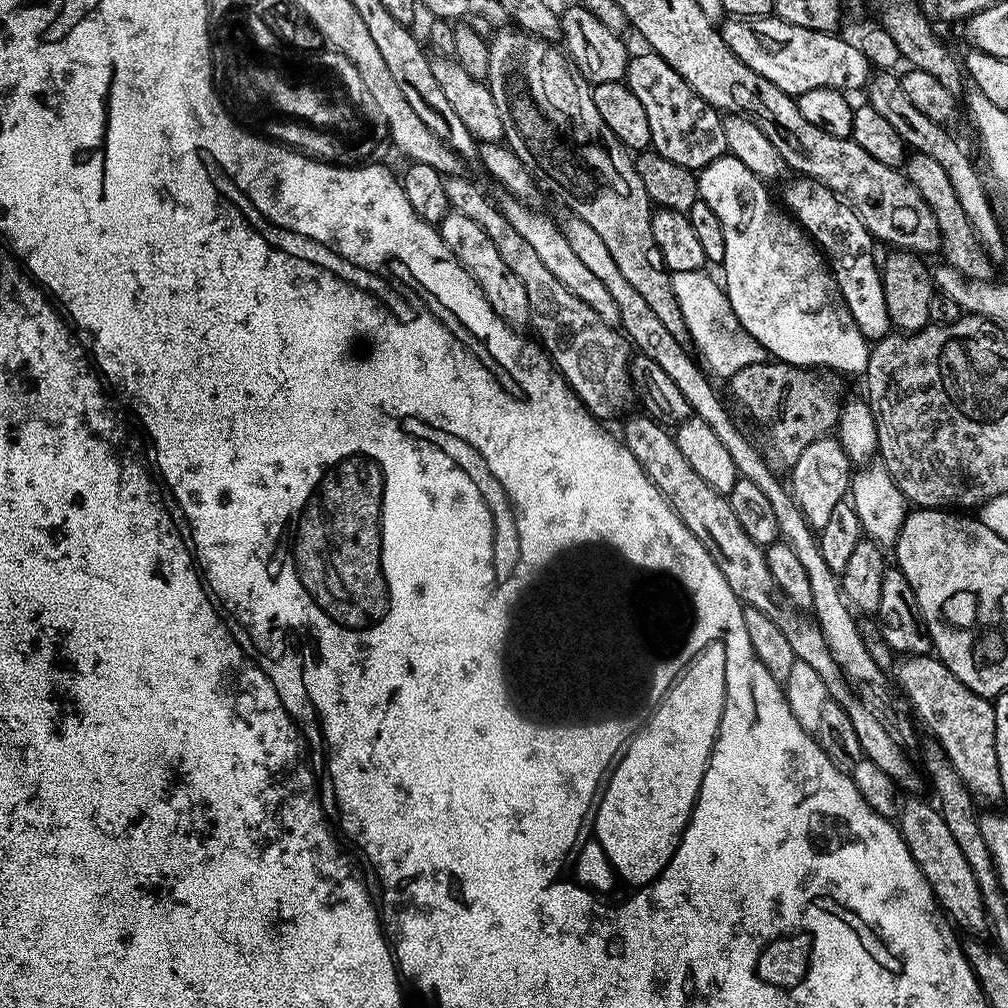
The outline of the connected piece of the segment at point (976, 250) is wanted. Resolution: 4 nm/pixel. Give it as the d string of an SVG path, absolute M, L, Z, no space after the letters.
M913 151L907 157L902 171L908 181L918 190L918 194L922 194L922 198L930 206L930 210L938 222L938 230L942 237L943 259L970 280L991 281L994 264L988 259L978 238L975 237L974 230L967 221L966 213L962 210L961 203L958 202L957 195L954 194L954 189L950 186L950 181L942 167L926 154Z

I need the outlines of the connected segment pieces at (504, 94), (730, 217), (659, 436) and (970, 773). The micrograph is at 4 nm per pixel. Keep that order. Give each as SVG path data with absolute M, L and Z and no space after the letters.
M515 26L497 32L500 33L491 37L488 46L490 70L486 83L498 104L507 147L518 154L520 161L541 185L544 183L552 188L563 207L569 208L575 216L582 218L582 222L586 222L586 226L591 226L598 233L598 238L606 242L626 282L630 282L630 286L634 286L634 290L646 298L650 310L654 310L654 315L666 326L666 330L670 330L670 334L674 334L676 340L687 341L686 321L671 289L672 273L664 267L664 259L654 242L654 205L648 199L646 186L642 186L642 178L638 178L633 153L618 142L618 138L614 138L614 130L602 122L602 114L598 114L598 106L594 106L593 85L580 75L575 64L553 41L541 40L539 36L531 36Z
M730 154L719 156L714 162L707 164L705 168L699 169L698 179L700 181L700 199L704 200L706 206L717 215L718 222L721 223L722 238L725 239L725 258L722 263L722 269L724 269L722 287L727 293L729 305L736 316L736 324L745 333L751 335L765 349L769 357L775 358L779 363L794 364L797 368L806 368L809 370L833 368L834 371L845 372L848 376L856 376L859 372L860 375L867 373L870 341L862 334L862 330L858 330L858 322L854 322L854 318L850 314L846 302L841 298L840 287L836 285L835 275L830 271L825 257L822 255L819 247L810 239L808 233L796 223L795 219L787 211L781 210L778 204L778 209L776 209L776 204L772 201L771 194L764 189L764 184L760 181L763 179L757 173L746 170L746 166L742 166L742 162L738 162L738 158L734 158Z
M629 415L623 421L625 424L622 439L630 450L630 454L634 454L634 458L638 458L638 466L642 466L642 470L650 478L650 482L654 482L654 486L658 486L658 490L668 499L670 506L678 514L678 518L690 530L690 534L694 534L694 538L698 538L698 542L702 542L702 546L706 546L706 550L714 558L718 570L722 570L722 578L726 578L726 582L730 582L730 590L734 590L734 594L740 599L740 603L754 610L762 610L762 614L767 616L776 616L778 613L776 624L782 630L782 634L786 634L786 639L790 641L790 650L794 650L796 659L806 662L806 666L810 666L810 670L818 670L818 675L822 677L822 682L826 682L826 690L829 697L839 703L844 708L846 714L850 716L850 721L852 721L854 726L854 733L858 736L863 759L874 762L874 766L878 766L878 770L882 770L882 774L886 774L892 779L893 785L899 786L901 789L904 787L906 791L912 792L908 794L919 793L916 791L920 788L920 780L922 784L921 773L918 771L918 768L918 773L916 773L916 768L912 765L911 758L900 749L902 747L901 741L893 735L889 725L887 728L867 708L869 705L853 692L852 685L848 683L844 673L841 672L840 663L834 658L834 654L830 650L822 630L816 625L815 619L809 618L804 614L794 614L791 607L785 606L786 601L782 590L774 582L774 574L770 574L770 566L764 557L765 549L761 545L755 544L750 536L746 534L746 530L742 530L742 522L738 522L738 514L734 514L727 495L714 490L714 486L710 486L710 482L704 481L702 474L698 474L698 470L694 470L694 466L690 466L690 462L686 462L686 454L682 454L682 450L678 450L678 442L675 435L665 425L661 424L659 420L653 420L651 415L643 415Z
M929 654L927 656L910 656L904 659L901 659L900 669L899 664L895 669L896 672L896 680L900 683L900 688L902 691L908 695L908 700L912 703L911 711L915 713L917 712L920 715L920 720L925 724L926 727L929 728L931 735L935 737L935 739L940 741L940 745L942 746L942 750L946 755L948 755L948 761L954 766L954 770L958 770L958 774L962 778L962 782L966 785L969 791L972 792L973 797L981 798L980 796L985 796L988 800L996 800L998 798L1001 799L1005 795L1002 790L1002 782L1000 781L1000 771L998 770L998 754L996 753L996 709L994 707L993 701L991 699L979 696L978 694L974 694L974 690L970 690L966 685L962 682L958 682L958 678L954 678L954 674L950 674L950 670L943 664L940 660L936 659L935 655Z

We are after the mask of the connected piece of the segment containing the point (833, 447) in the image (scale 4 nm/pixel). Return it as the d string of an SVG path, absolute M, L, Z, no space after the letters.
M821 438L810 442L810 446L802 450L798 462L790 466L790 472L792 472L792 484L790 480L792 499L800 508L809 527L813 530L824 528L831 512L834 511L834 506L841 504L849 495L854 475L854 465L844 453L839 439Z

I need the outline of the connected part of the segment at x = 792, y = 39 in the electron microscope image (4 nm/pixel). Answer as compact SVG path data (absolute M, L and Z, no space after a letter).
M775 14L758 16L755 20L728 18L725 21L719 30L726 46L730 46L750 70L774 82L787 96L795 98L819 88L839 88L852 94L855 88L863 89L870 80L868 59L853 41L851 44L843 40L840 34L806 30L806 26L794 26Z

